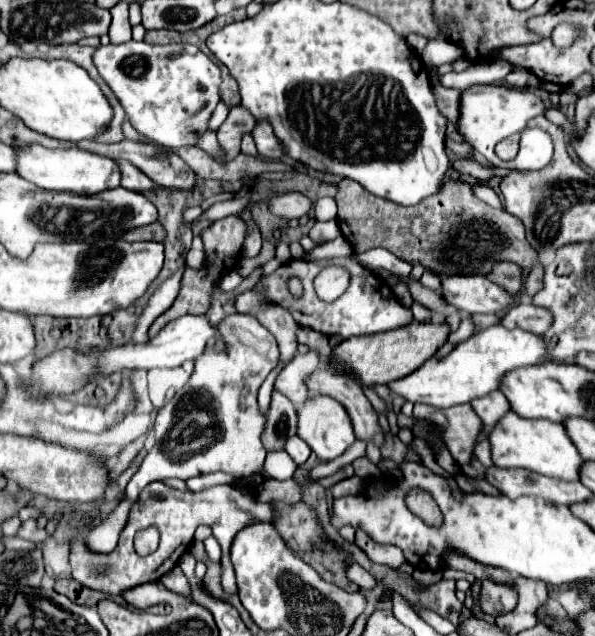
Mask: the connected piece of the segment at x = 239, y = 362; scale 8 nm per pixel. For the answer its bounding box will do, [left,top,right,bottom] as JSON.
[85,314,279,554]

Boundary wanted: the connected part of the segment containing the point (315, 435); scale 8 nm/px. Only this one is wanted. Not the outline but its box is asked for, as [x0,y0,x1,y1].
[297,396,357,462]

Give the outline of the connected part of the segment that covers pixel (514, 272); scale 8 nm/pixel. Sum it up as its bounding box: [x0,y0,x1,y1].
[487,264,523,292]

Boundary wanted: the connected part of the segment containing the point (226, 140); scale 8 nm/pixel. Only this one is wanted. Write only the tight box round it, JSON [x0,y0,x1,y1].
[217,106,255,160]

